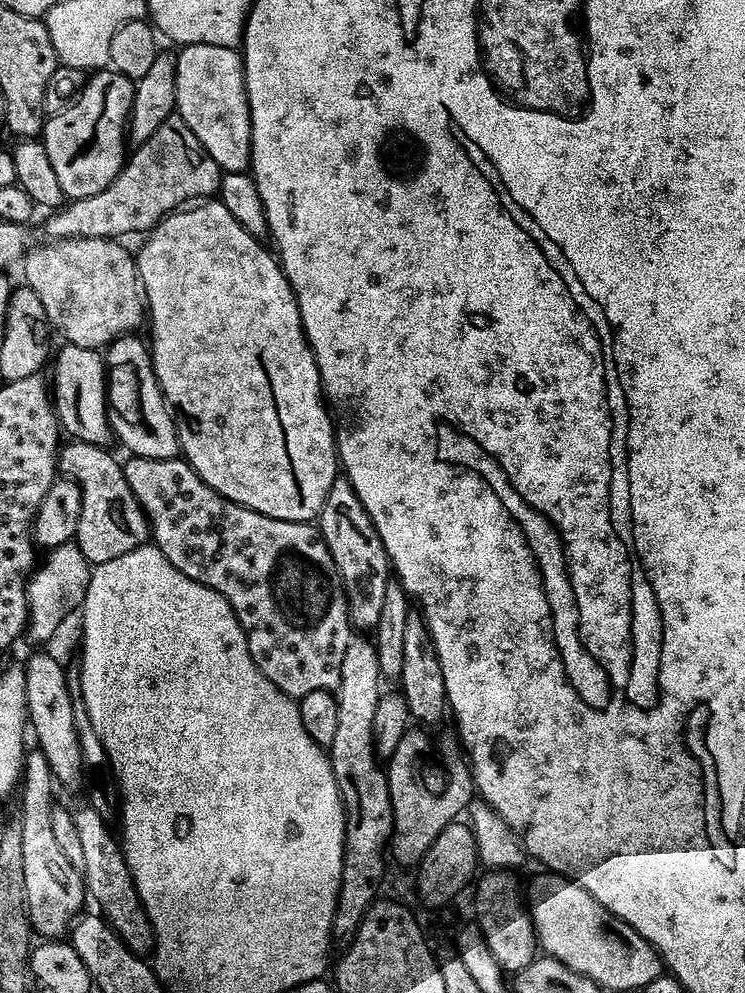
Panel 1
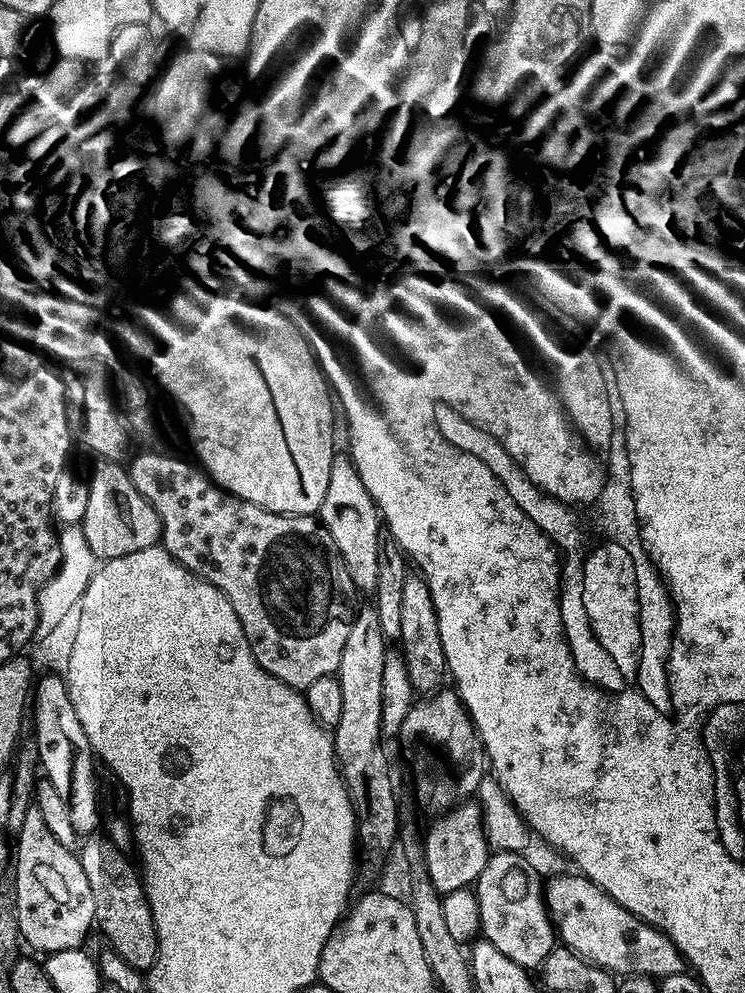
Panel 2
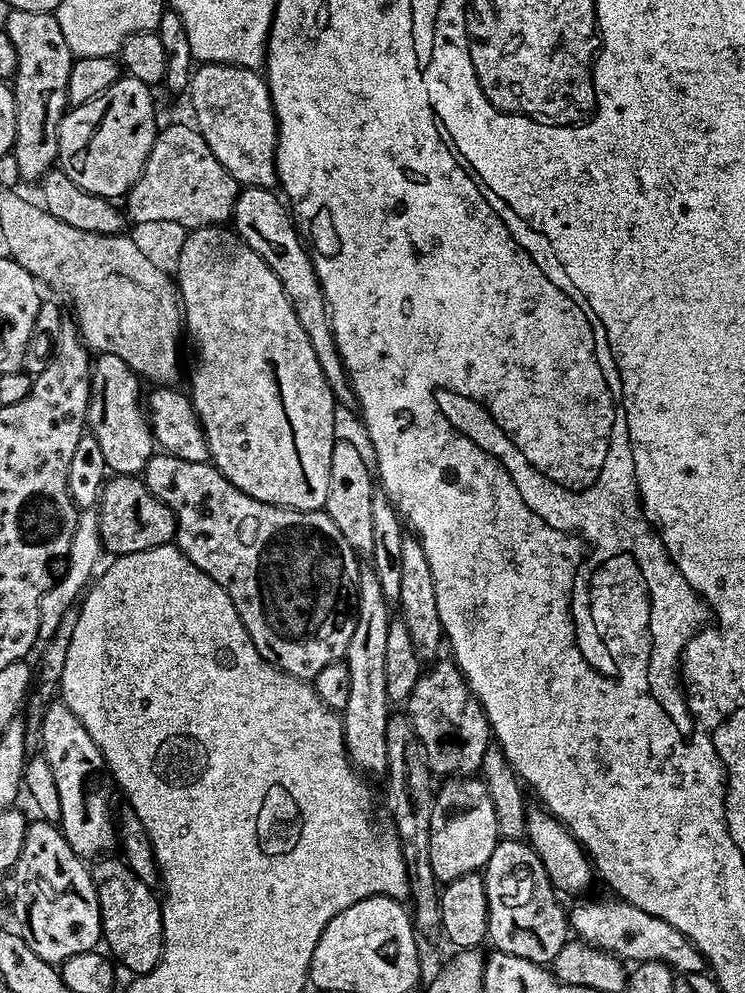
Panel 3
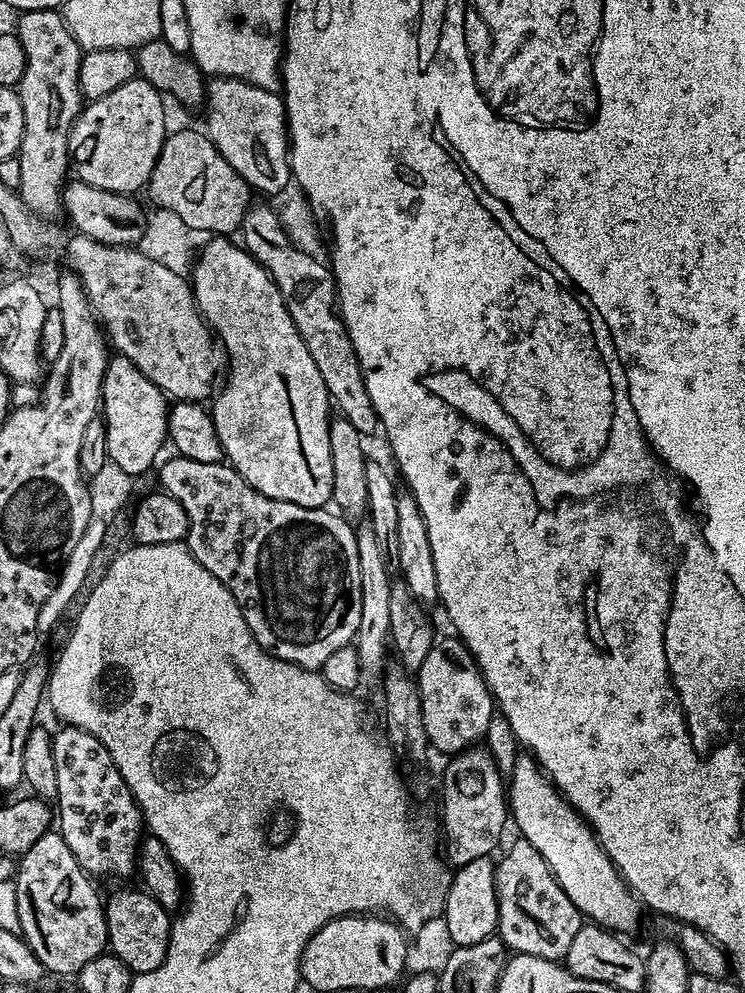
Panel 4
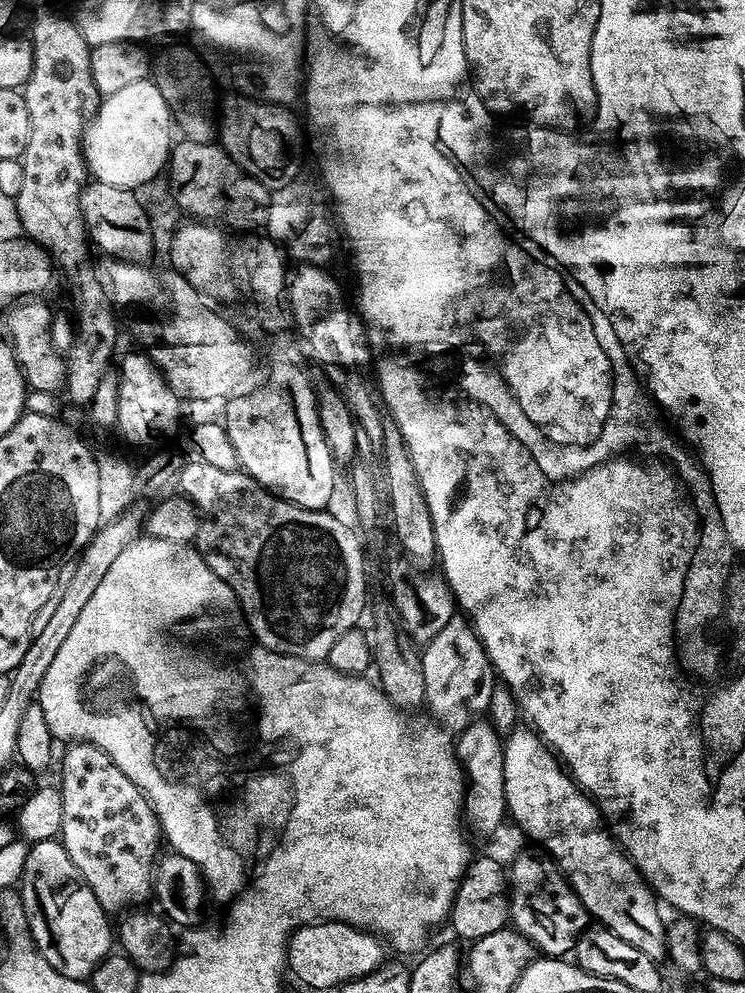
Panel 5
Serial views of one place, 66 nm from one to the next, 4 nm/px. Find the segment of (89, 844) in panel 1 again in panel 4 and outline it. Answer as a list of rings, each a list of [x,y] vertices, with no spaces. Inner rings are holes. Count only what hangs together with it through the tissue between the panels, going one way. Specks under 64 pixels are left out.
[[[135,887],[120,888],[117,892],[110,893],[109,896],[106,896],[106,903],[104,904],[104,917],[108,923],[108,948],[111,955],[117,956],[133,974],[158,970],[158,966],[162,966],[162,962],[168,953],[173,921],[169,909],[163,908],[149,892],[144,891],[143,887]]]

